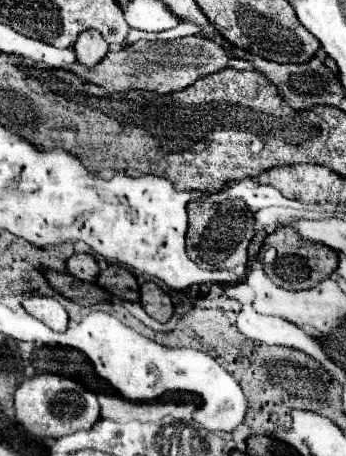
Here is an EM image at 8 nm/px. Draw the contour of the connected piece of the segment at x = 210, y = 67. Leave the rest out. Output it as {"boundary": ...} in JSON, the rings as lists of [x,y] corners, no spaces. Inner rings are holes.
{"boundary":[[[191,35],[173,41],[139,41],[123,47],[117,53],[107,53],[105,59],[95,67],[83,67],[81,63],[75,63],[69,67],[69,71],[73,71],[75,75],[83,77],[89,83],[105,87],[111,93],[129,91],[129,89],[173,93],[193,85],[203,75],[219,73],[231,67],[229,63],[233,57],[235,55],[227,51],[223,45],[219,45],[217,41],[207,39],[203,35]]]}

